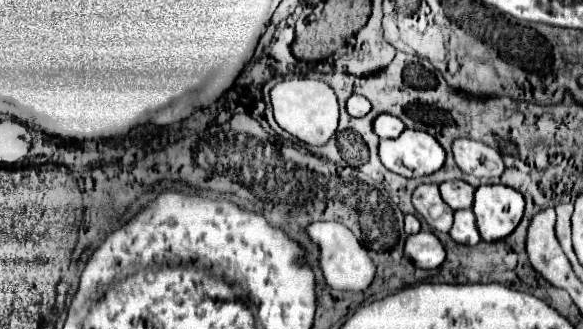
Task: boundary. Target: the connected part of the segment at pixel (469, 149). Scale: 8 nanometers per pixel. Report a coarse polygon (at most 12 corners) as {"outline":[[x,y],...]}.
{"outline":[[454,139],[456,165],[474,177],[502,177],[500,149]]}

